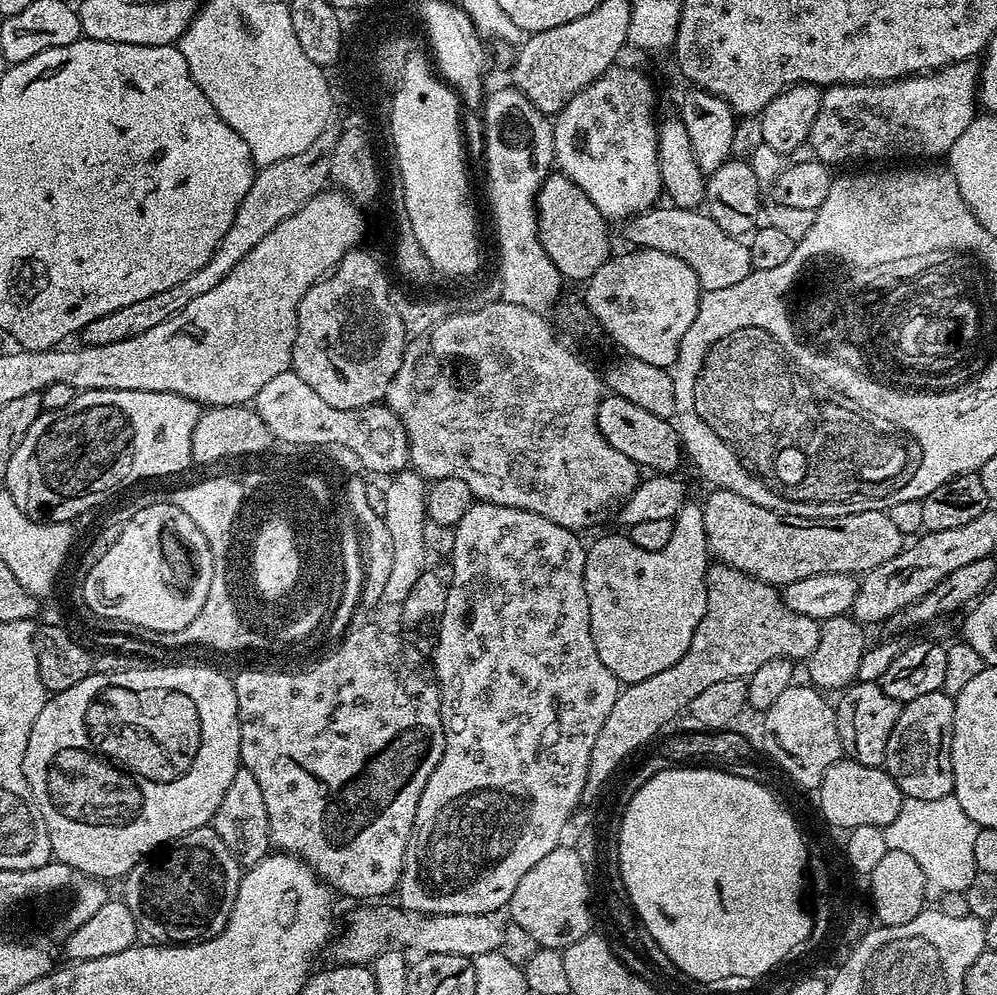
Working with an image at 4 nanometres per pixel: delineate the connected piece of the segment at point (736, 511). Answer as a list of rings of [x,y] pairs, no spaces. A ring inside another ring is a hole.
[[[712,490],[702,500],[706,538],[710,542],[710,552],[721,564],[734,564],[738,570],[750,572],[755,580],[767,584],[783,586],[798,582],[798,578],[810,578],[815,572],[869,572],[873,564],[884,564],[890,556],[897,556],[906,547],[904,533],[890,522],[887,511],[855,512],[839,517],[838,522],[817,522],[804,516],[785,516],[769,508],[759,508],[754,502],[744,500],[742,494],[723,490]]]

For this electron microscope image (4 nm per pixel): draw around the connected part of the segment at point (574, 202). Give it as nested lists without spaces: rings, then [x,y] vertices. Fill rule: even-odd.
[[[549,174],[544,179],[540,193],[536,199],[538,214],[538,234],[542,242],[542,250],[550,254],[550,262],[558,266],[560,275],[565,281],[580,280],[586,282],[610,258],[608,252],[609,221],[604,215],[570,182],[570,178],[559,174]]]

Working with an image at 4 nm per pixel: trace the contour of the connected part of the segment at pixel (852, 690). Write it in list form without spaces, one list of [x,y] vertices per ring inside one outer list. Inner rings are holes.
[[[853,682],[839,693],[840,701],[835,701],[838,734],[842,738],[844,756],[862,766],[879,768],[886,758],[886,742],[898,722],[901,701],[890,698],[879,683]]]

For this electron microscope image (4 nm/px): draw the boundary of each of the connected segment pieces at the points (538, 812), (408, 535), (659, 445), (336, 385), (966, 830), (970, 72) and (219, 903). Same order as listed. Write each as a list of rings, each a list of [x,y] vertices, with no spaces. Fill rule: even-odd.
[[[485,500],[474,502],[466,514],[462,514],[462,518],[454,527],[454,550],[450,557],[452,563],[452,580],[447,581],[448,593],[446,594],[446,602],[441,610],[438,623],[440,630],[436,634],[436,653],[430,656],[430,664],[434,669],[437,684],[440,685],[440,713],[442,714],[442,730],[444,731],[444,753],[438,762],[438,766],[434,766],[434,774],[430,774],[430,782],[426,782],[426,786],[422,790],[422,798],[418,798],[418,814],[414,814],[414,826],[412,833],[408,839],[406,846],[406,858],[404,859],[404,869],[400,875],[398,885],[399,907],[405,908],[407,912],[420,912],[424,916],[437,916],[438,914],[496,914],[507,909],[510,898],[514,894],[514,890],[518,890],[518,882],[522,882],[526,870],[530,870],[530,866],[542,862],[542,858],[546,858],[546,854],[550,854],[550,850],[561,847],[564,836],[564,827],[568,824],[568,819],[572,816],[572,811],[579,806],[580,800],[584,796],[584,787],[588,781],[588,771],[590,770],[590,750],[594,750],[594,742],[598,739],[598,730],[602,730],[602,725],[606,723],[606,717],[610,715],[610,710],[614,710],[614,702],[618,698],[622,687],[619,680],[614,674],[610,674],[610,670],[606,670],[606,666],[602,663],[602,658],[598,658],[598,650],[594,650],[594,638],[590,634],[590,602],[586,602],[586,582],[584,581],[584,571],[586,570],[586,554],[588,553],[585,541],[580,541],[575,531],[571,528],[563,528],[554,522],[550,522],[550,518],[542,518],[542,514],[534,514],[530,510],[522,510],[521,508],[511,508],[510,506],[498,506],[491,504]]]
[[[407,468],[395,473],[389,480],[390,485],[386,484],[385,492],[385,512],[384,521],[389,527],[390,538],[393,539],[394,545],[394,565],[390,569],[390,577],[386,582],[386,594],[384,595],[387,603],[394,603],[396,605],[402,604],[407,594],[410,594],[410,589],[421,574],[426,571],[426,558],[428,558],[428,551],[424,544],[424,526],[426,523],[425,498],[427,496],[427,483],[424,478],[420,476],[415,469]]]
[[[608,394],[601,399],[598,406],[598,430],[614,450],[626,454],[641,469],[651,470],[656,474],[672,474],[677,471],[680,459],[686,453],[680,443],[680,433],[672,420],[658,418],[658,414],[650,414],[650,410],[642,410],[642,406],[634,406],[630,398],[622,398]]]
[[[353,250],[343,253],[337,259],[335,269],[312,284],[310,290],[306,290],[306,294],[301,298],[300,305],[296,311],[296,337],[292,347],[291,371],[296,372],[298,378],[302,378],[302,382],[306,382],[306,386],[310,386],[310,390],[314,390],[314,394],[318,394],[329,406],[334,406],[338,410],[356,410],[371,404],[381,403],[387,397],[388,387],[394,378],[394,374],[398,374],[398,366],[402,366],[402,358],[406,347],[402,321],[398,318],[398,312],[394,310],[393,304],[390,302],[390,281],[388,281],[388,276],[384,273],[383,266],[370,253],[360,251]]]
[[[955,795],[933,800],[905,798],[902,810],[894,822],[884,827],[889,848],[910,854],[922,866],[928,892],[964,892],[976,873],[974,866],[974,834],[977,825],[968,817],[966,810],[957,802]]]
[[[975,59],[963,60],[947,64],[937,72],[922,72],[918,76],[903,76],[900,80],[890,80],[887,84],[834,84],[823,89],[824,97],[818,106],[818,118],[814,118],[814,126],[808,135],[808,144],[812,148],[811,155],[820,163],[829,166],[835,164],[852,164],[855,160],[884,160],[887,156],[925,156],[925,161],[932,162],[935,156],[947,157],[950,146],[958,142],[966,126],[978,114],[978,93],[980,91],[980,64]]]
[[[211,826],[190,830],[155,854],[139,860],[123,877],[122,898],[149,941],[194,944],[213,940],[228,925],[242,866]]]

